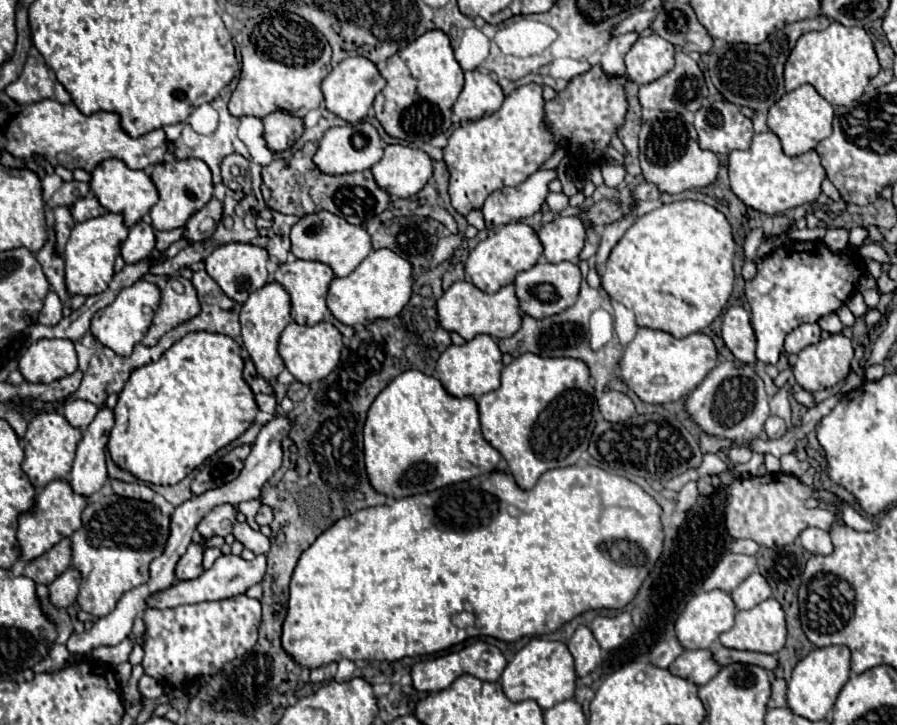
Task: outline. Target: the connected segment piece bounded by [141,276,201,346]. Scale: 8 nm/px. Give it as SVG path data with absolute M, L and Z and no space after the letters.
M171 276L167 286L161 290L161 304L155 312L153 324L141 344L155 346L159 338L173 330L175 326L183 324L185 320L191 320L201 312L197 290L191 284L191 280L185 280L181 276Z

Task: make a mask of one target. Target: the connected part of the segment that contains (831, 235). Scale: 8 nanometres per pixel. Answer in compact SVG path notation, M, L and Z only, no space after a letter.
M829 228L823 242L833 250L833 252L841 252L847 248L847 236L849 230L847 228Z

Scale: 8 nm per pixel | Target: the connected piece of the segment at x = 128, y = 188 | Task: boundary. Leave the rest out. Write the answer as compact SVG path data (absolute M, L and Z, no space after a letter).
M105 160L101 162L95 170L93 170L93 178L91 178L91 192L99 198L99 202L115 214L123 214L125 224L133 226L135 222L139 222L141 218L145 218L149 214L149 210L157 204L159 194L157 188L153 184L153 180L143 172L143 170L131 170L127 168L125 162L121 160Z

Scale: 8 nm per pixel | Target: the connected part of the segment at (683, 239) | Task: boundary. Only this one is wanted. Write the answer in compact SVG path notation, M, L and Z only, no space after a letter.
M679 200L663 204L633 222L619 244L611 250L609 260L601 270L601 286L611 298L635 312L639 326L685 338L707 328L723 312L733 292L733 258L735 240L725 214L699 200Z

